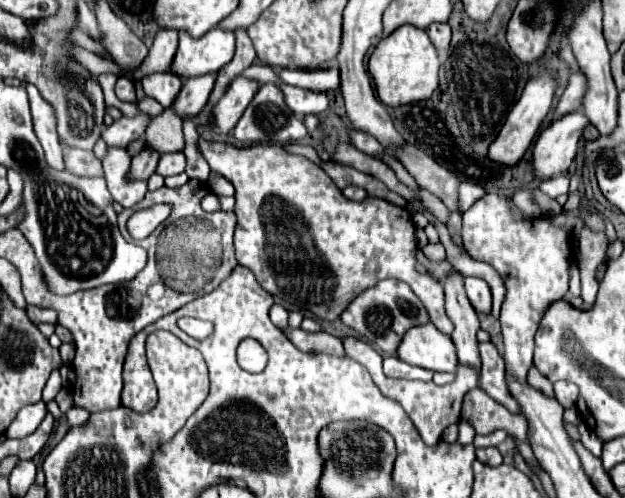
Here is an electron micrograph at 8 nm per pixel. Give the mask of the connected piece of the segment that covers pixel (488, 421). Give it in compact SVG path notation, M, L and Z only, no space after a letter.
M472 388L466 392L462 402L462 420L466 420L476 430L476 434L482 436L502 428L508 430L508 434L514 438L526 440L528 422L524 422L524 418L510 418L510 412L484 390Z

